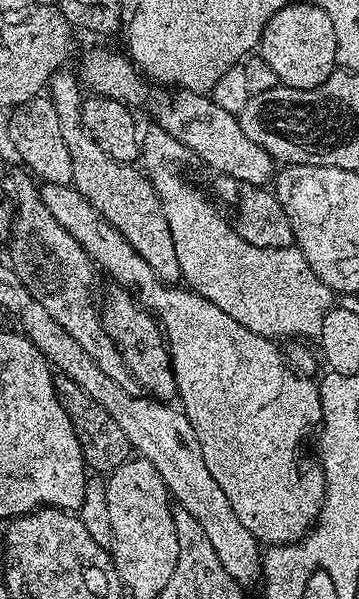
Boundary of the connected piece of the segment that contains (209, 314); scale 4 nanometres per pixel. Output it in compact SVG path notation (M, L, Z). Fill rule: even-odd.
M44 183L38 190L42 203L77 240L79 248L85 249L103 272L105 269L117 284L130 290L136 300L155 316L168 343L176 393L180 397L179 408L194 427L206 467L210 467L210 473L222 487L226 499L230 499L238 519L242 519L244 526L261 543L287 545L290 541L299 541L315 525L320 504L324 502L324 472L319 464L312 460L300 465L300 444L304 436L321 424L322 403L319 402L317 382L311 376L297 373L273 338L242 327L242 323L238 323L238 319L230 319L222 307L214 307L210 299L191 289L160 281L158 275L150 271L150 263L146 263L146 259L134 251L132 244L72 185Z

